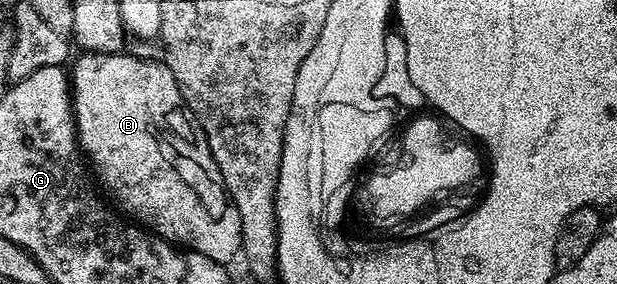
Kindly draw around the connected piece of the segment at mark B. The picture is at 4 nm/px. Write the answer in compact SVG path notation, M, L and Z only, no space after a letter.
M82 52L79 60L73 61L72 111L78 128L79 149L92 168L94 163L102 179L101 187L110 191L109 199L127 217L135 216L130 218L183 250L199 252L204 258L229 265L230 260L239 259L242 251L240 214L226 194L204 130L184 102L180 86L176 86L176 78L172 78L172 70L165 62L126 55L122 52Z

